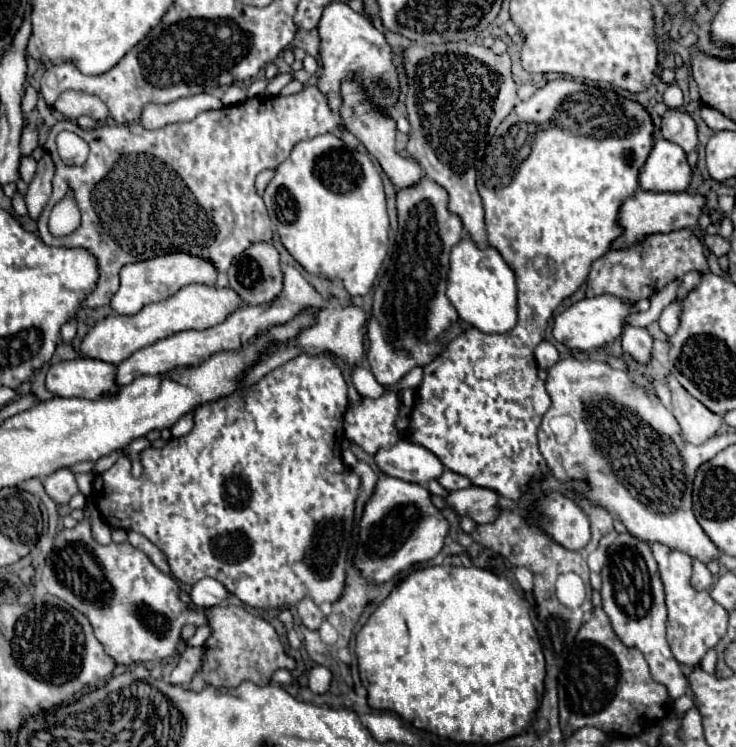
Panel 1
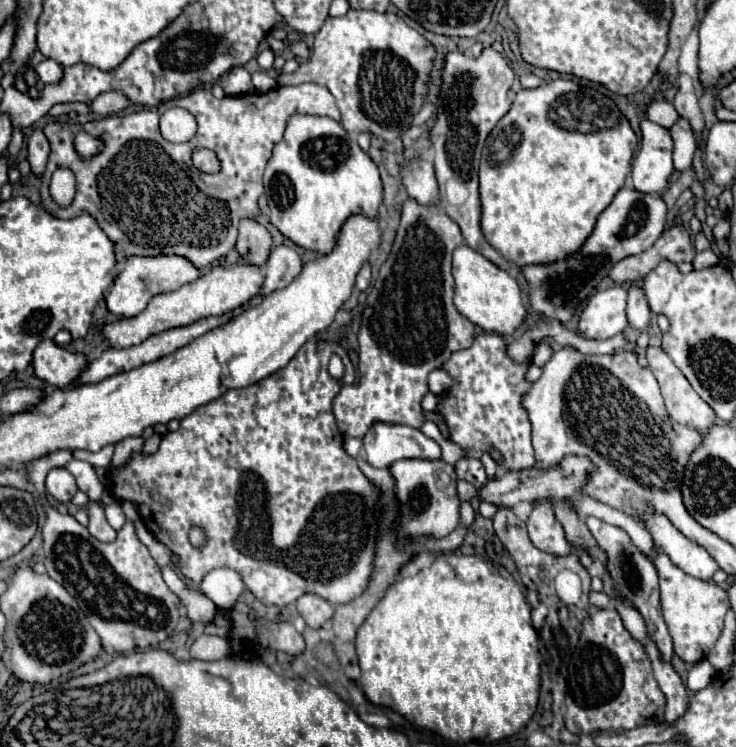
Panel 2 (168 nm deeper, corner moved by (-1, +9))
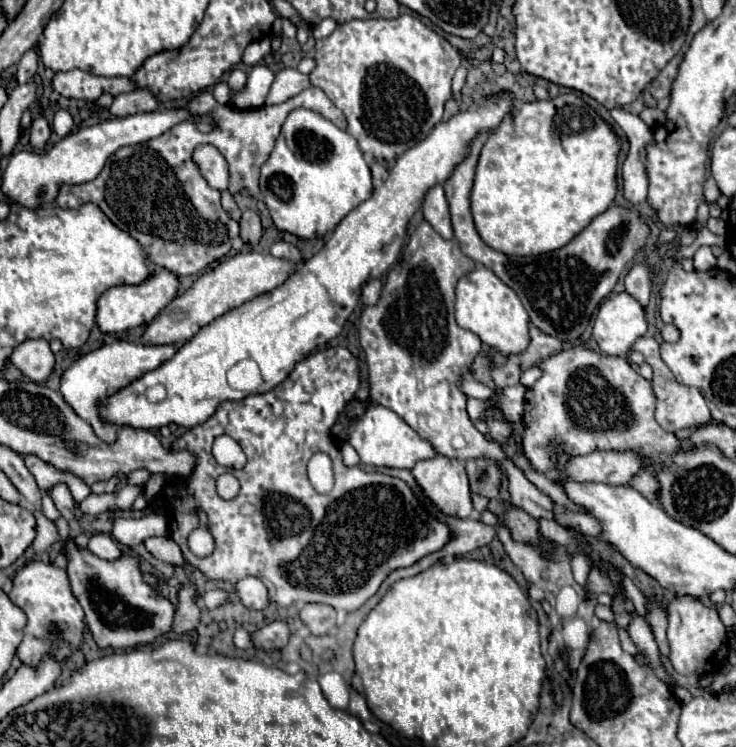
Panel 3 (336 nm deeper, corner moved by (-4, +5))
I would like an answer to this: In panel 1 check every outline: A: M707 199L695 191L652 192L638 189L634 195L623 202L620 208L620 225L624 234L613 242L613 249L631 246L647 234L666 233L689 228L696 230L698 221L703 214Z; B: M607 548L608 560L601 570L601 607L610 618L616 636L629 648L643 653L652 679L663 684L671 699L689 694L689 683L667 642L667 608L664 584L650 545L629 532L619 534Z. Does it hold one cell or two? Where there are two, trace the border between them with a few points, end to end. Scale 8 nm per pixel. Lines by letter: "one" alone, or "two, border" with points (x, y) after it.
A: one
B: one

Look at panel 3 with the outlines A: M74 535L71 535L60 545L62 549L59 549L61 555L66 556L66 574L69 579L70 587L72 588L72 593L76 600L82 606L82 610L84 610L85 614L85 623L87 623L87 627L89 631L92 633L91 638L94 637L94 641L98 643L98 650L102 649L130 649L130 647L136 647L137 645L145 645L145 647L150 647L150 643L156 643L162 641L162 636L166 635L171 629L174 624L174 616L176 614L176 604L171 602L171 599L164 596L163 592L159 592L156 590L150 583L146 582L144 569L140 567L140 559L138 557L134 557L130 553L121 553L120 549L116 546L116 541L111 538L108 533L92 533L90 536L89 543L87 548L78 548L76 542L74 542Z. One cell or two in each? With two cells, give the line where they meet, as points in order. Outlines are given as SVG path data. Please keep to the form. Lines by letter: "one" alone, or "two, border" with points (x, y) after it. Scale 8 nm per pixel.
A: two, border (87, 547), (91, 552), (106, 559), (115, 558), (121, 553)

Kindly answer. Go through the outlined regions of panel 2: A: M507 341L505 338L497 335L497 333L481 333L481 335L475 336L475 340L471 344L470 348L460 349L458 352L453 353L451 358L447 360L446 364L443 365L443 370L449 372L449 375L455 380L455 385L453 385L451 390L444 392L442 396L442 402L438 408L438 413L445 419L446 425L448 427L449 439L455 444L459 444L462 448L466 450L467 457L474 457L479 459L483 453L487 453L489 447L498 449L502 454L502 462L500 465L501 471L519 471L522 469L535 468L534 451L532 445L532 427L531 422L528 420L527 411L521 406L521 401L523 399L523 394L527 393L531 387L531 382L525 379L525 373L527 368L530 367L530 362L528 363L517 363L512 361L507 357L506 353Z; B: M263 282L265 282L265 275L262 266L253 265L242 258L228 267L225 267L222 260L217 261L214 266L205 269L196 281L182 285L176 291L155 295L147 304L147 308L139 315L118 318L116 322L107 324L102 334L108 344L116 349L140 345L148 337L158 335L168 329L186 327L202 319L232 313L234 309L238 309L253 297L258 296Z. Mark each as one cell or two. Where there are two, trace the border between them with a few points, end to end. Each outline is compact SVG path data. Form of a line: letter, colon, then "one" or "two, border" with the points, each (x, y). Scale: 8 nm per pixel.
A: one
B: one

